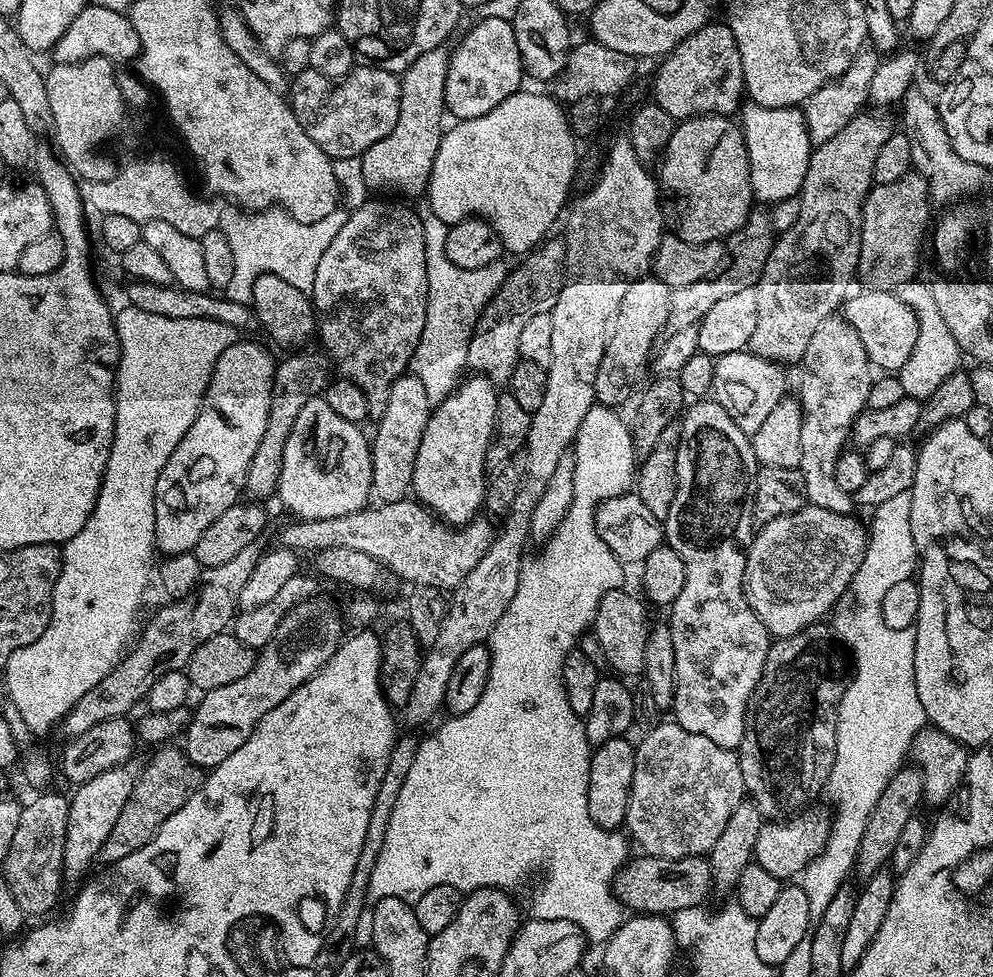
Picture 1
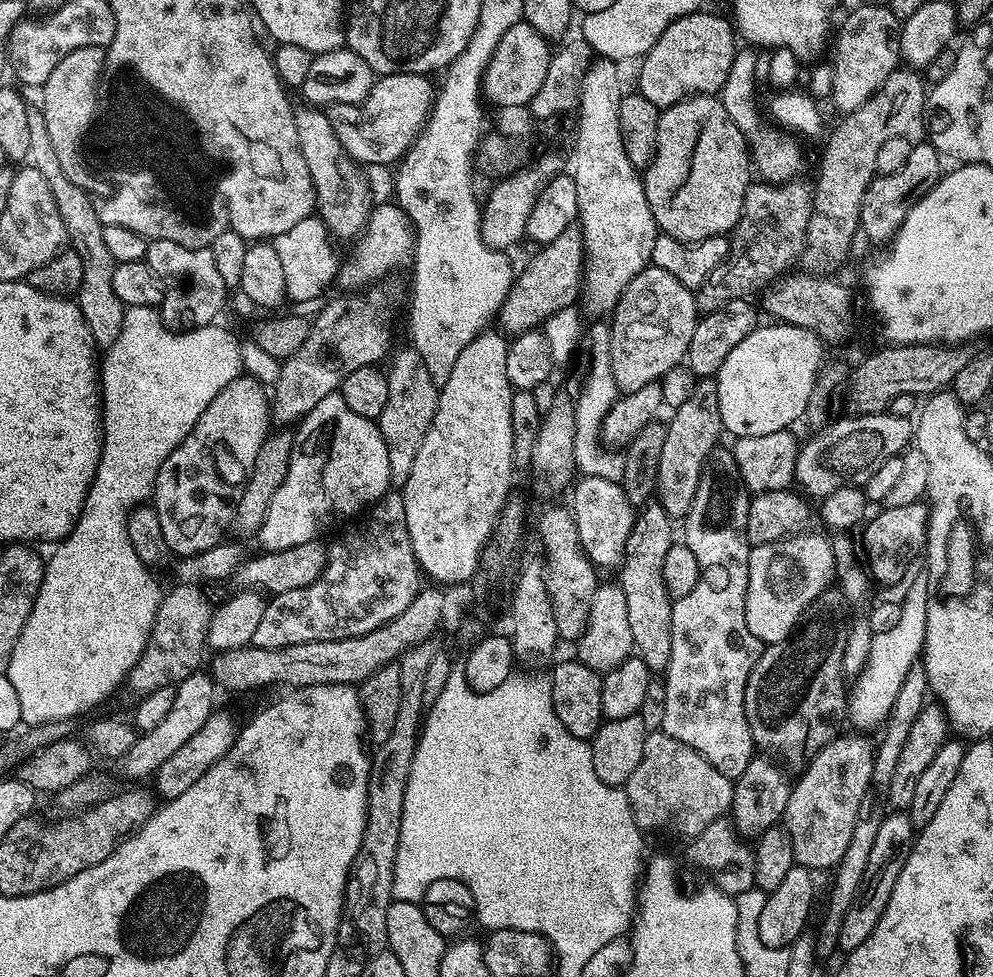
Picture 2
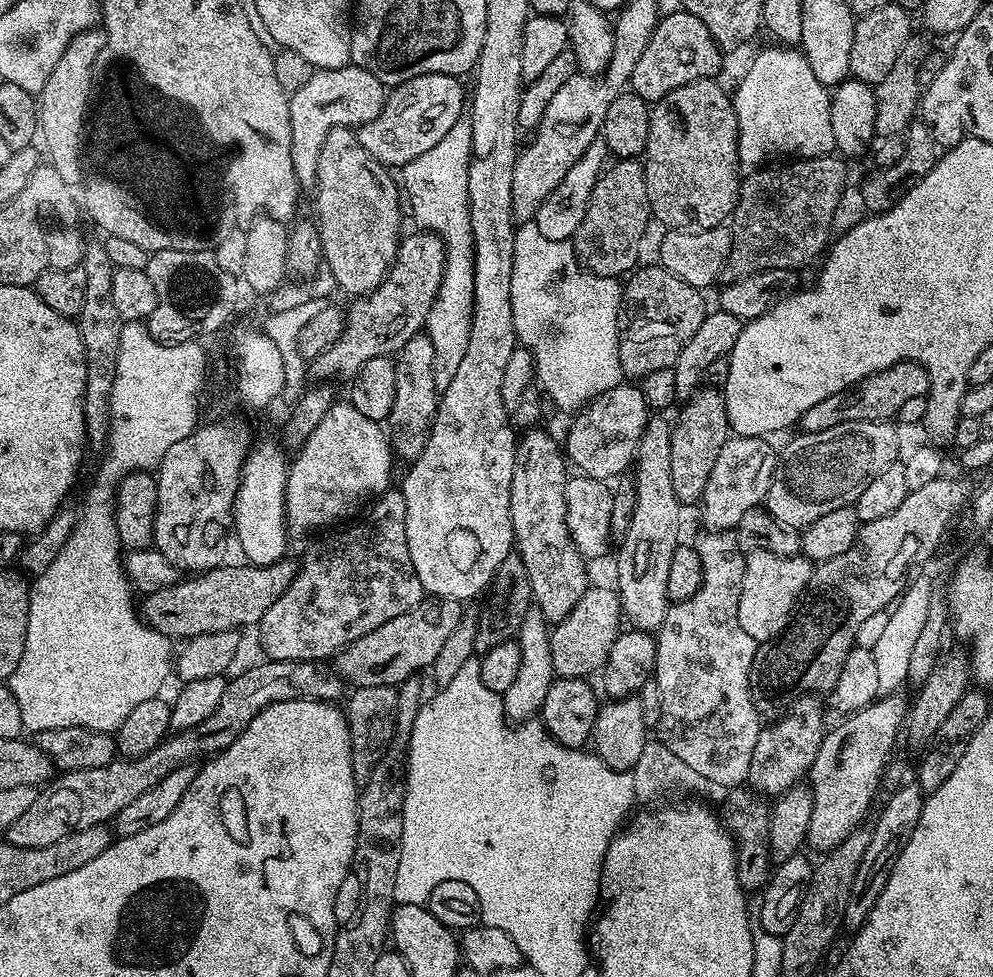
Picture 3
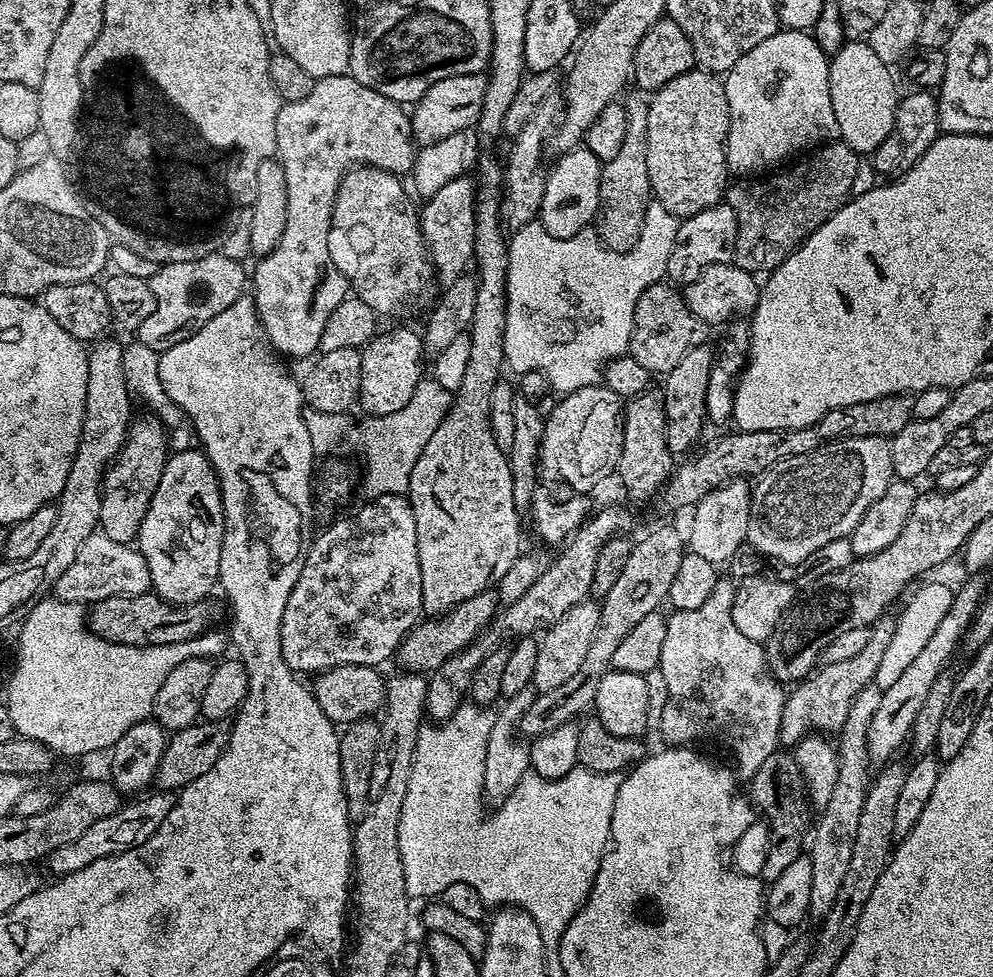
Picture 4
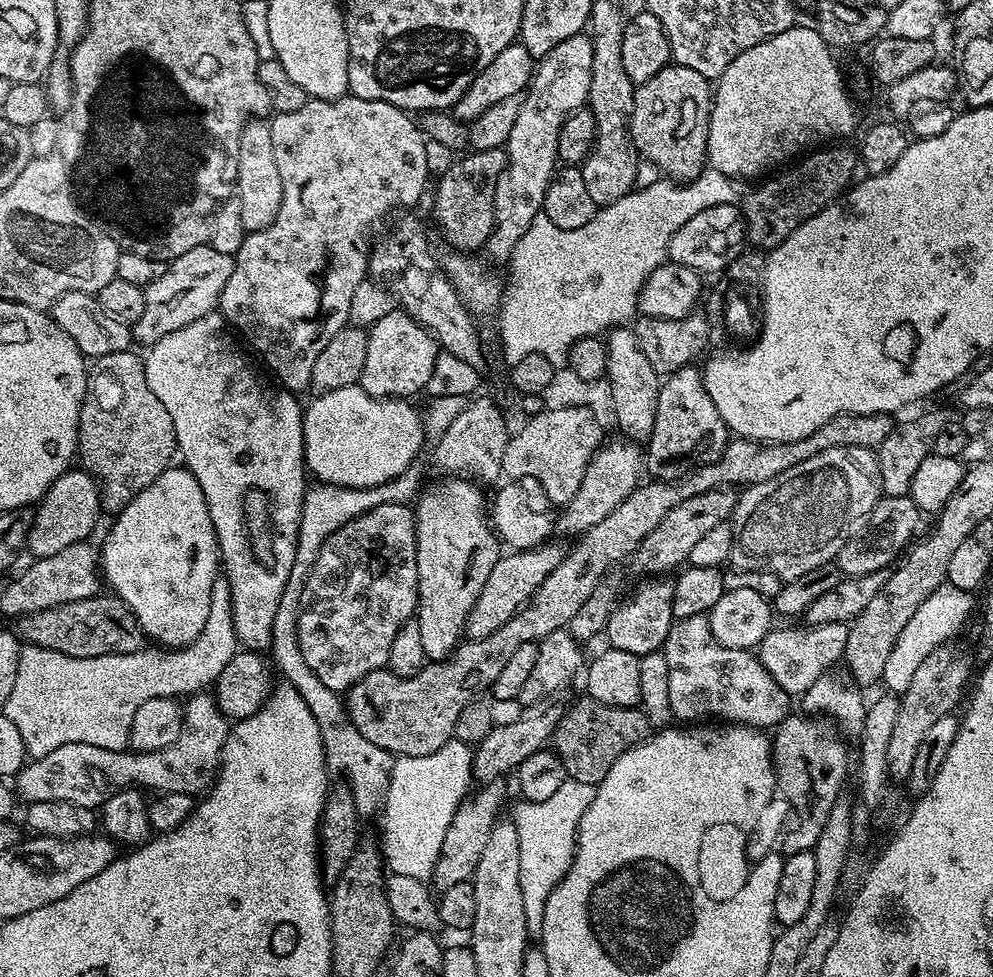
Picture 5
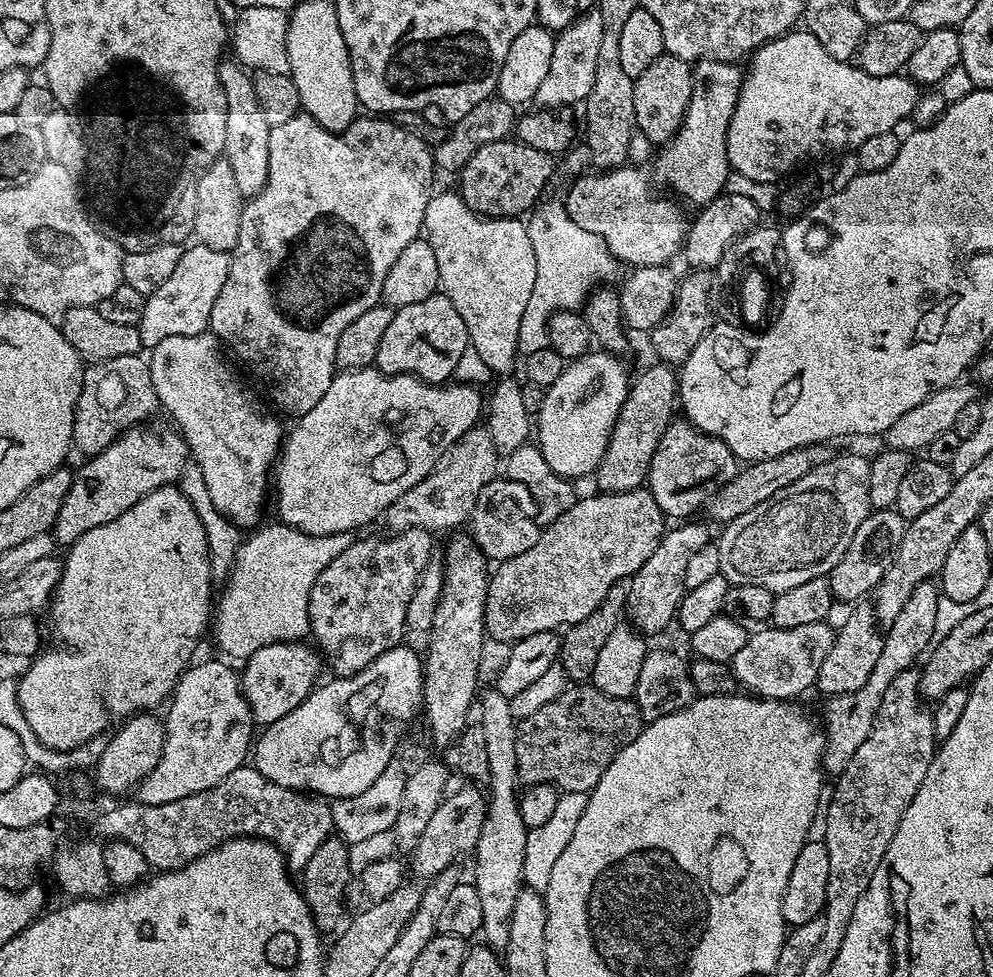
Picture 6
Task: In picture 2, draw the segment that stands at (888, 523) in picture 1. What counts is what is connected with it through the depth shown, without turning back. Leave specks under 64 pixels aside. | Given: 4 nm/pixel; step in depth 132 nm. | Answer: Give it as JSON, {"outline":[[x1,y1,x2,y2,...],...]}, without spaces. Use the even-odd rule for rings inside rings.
{"outline":[[927,599,903,601,902,618,898,618,898,626,894,630,875,633,871,637,868,660,861,669,859,675,855,677,856,685,850,688,850,720,860,728,876,728,885,723,891,717,892,707,902,690,902,684,906,682,906,676,910,671,910,666,914,666,920,659,924,650,924,635,926,634,926,606]]}

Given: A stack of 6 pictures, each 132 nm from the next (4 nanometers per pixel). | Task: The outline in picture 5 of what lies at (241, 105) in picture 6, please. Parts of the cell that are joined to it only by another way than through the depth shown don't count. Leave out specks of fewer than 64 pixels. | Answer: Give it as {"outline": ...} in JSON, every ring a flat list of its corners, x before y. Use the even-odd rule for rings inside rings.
{"outline":[[252,118,242,130,238,150,238,174,234,196,242,204,242,226,248,232,269,228,282,206,282,182,278,162,274,162,274,146,270,142,270,123,264,118]]}

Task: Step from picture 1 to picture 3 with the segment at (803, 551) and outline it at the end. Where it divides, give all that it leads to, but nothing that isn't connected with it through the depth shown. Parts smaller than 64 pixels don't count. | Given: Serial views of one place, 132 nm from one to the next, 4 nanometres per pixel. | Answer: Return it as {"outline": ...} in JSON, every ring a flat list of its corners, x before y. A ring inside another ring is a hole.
{"outline":[[754,550,744,557,742,594,738,598,738,622,750,638,771,642,787,629,798,601,803,597,814,571,813,561,801,554,779,556,770,550]]}

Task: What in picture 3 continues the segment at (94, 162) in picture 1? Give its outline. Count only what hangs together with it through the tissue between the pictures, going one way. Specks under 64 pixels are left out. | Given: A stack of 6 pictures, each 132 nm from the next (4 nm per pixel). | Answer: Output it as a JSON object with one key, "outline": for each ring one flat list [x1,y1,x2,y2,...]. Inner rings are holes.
{"outline":[[97,26,90,30,82,30,62,50,62,58,58,58,58,66,54,66,50,78,46,78,46,86,38,94,38,132,44,136,43,151,50,159,50,166,62,174,62,178,70,186,81,183,80,178,80,135,82,122,88,109,90,88,94,62,98,54,102,54,102,46,106,46,108,34,103,27]]}

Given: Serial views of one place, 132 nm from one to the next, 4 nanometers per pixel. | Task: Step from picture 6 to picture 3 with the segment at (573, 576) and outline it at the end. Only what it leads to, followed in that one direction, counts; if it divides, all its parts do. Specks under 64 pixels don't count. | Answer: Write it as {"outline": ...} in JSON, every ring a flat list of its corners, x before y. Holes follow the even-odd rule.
{"outline":[[425,598,406,614,398,614,398,618,390,618,390,622,382,622,378,630,370,630,370,634,347,644,334,657,334,671,345,685,352,688,399,686,412,676,423,673,423,668,424,671,431,669,463,612,459,600]]}

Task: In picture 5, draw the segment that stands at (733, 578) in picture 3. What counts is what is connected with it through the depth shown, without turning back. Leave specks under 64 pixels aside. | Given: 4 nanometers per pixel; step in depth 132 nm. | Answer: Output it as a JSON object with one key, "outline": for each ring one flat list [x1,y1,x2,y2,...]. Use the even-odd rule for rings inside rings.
{"outline":[[707,615,676,620,662,651,670,666,670,700,677,721,727,722,772,730,789,715,790,693,770,678,759,655,747,648,722,646,710,630]]}

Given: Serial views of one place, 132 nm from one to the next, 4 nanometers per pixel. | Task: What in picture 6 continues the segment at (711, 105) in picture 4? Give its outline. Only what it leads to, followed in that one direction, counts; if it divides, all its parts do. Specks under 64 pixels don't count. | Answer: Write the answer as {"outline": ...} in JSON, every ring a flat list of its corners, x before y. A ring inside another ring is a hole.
{"outline":[[663,55,632,81,634,86,634,118,639,135,649,145,663,146,675,136,682,126,692,97,693,65,682,58]]}

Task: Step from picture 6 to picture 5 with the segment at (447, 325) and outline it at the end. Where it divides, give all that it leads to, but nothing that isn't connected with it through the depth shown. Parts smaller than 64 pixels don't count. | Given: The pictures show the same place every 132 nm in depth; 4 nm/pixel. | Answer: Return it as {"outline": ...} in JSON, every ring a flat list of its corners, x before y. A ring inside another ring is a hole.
{"outline":[[403,310,386,314,367,333,366,362,358,381,360,388,381,398,412,398,415,392,423,393,442,351,435,337]]}

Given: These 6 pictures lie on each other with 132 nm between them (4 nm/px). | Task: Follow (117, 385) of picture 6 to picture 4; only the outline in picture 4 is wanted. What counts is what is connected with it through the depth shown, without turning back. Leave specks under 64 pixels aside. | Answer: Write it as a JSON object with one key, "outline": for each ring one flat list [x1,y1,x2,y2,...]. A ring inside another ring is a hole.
{"outline":[[159,419,131,421,128,436,116,459,108,465,104,473,104,482,100,489,99,531,114,542,132,544,140,535,142,518,154,498,154,490,162,478,164,463,170,455,168,440,164,437,165,425]]}

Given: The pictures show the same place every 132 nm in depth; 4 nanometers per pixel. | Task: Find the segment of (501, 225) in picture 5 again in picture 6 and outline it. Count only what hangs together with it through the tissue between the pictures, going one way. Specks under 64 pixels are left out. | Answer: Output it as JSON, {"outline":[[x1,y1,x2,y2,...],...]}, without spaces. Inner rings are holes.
{"outline":[[590,11,579,16,570,26,555,33,554,54,550,70,538,86,535,103,544,110,568,110,571,104,583,105,594,90,594,73,598,67,598,46,602,46,602,14]]}

